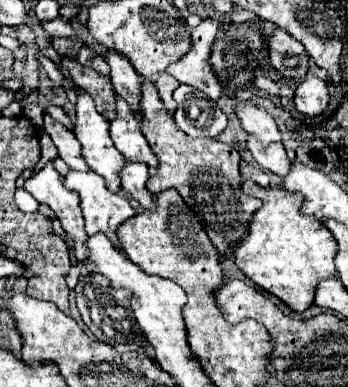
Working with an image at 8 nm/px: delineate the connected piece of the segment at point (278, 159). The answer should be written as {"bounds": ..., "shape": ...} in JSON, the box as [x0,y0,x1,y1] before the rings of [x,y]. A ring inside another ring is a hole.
{"bounds":[247,136,291,176],"shape":[[[249,136],[247,146],[255,158],[255,162],[263,168],[269,170],[277,176],[287,176],[291,170],[291,162],[285,154],[283,144],[273,144],[273,148],[261,148],[261,144],[257,144],[257,140],[253,140],[253,136]]]}

